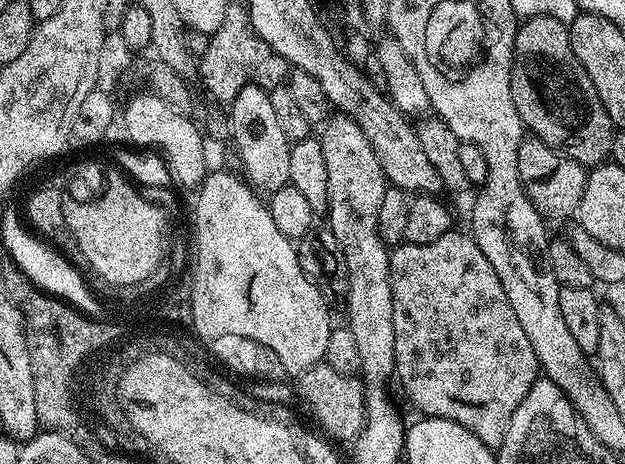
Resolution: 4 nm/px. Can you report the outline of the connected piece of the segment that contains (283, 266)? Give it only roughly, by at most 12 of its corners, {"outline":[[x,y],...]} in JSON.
{"outline":[[207,173],[198,330],[317,366],[328,299],[245,177]]}

